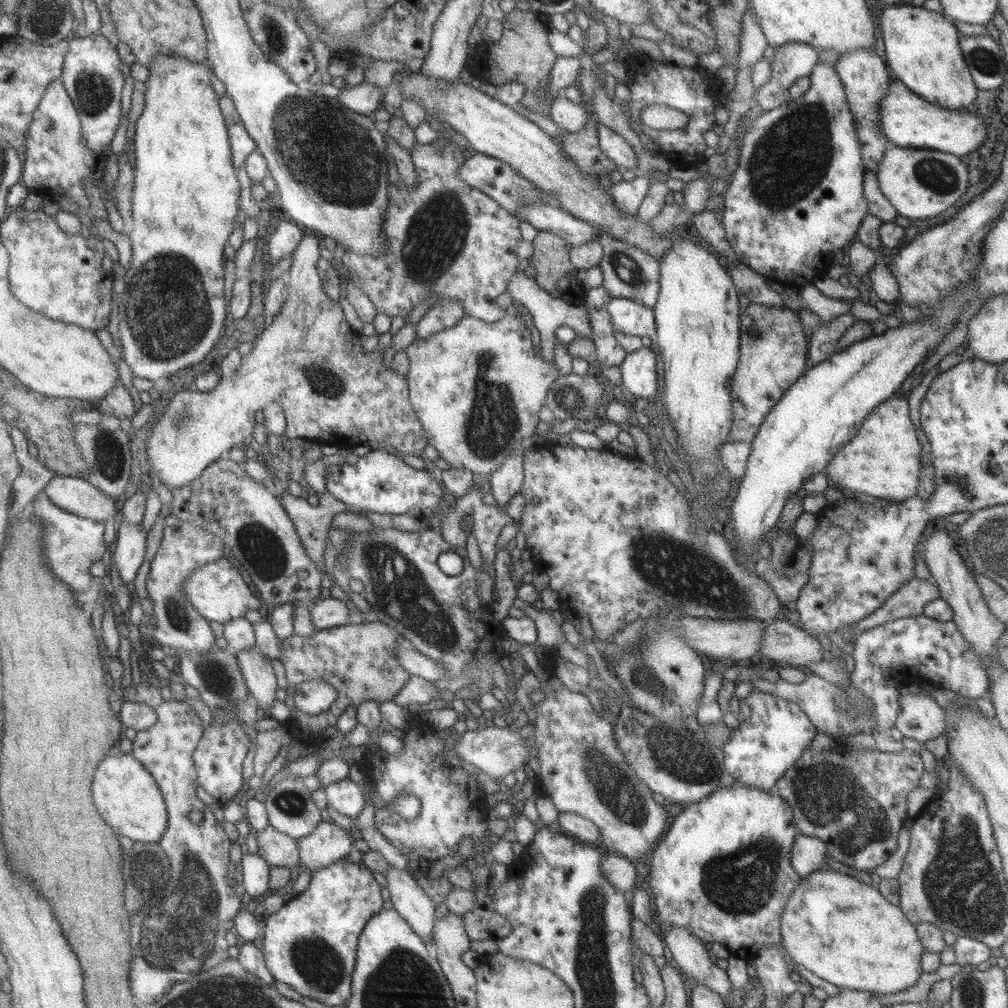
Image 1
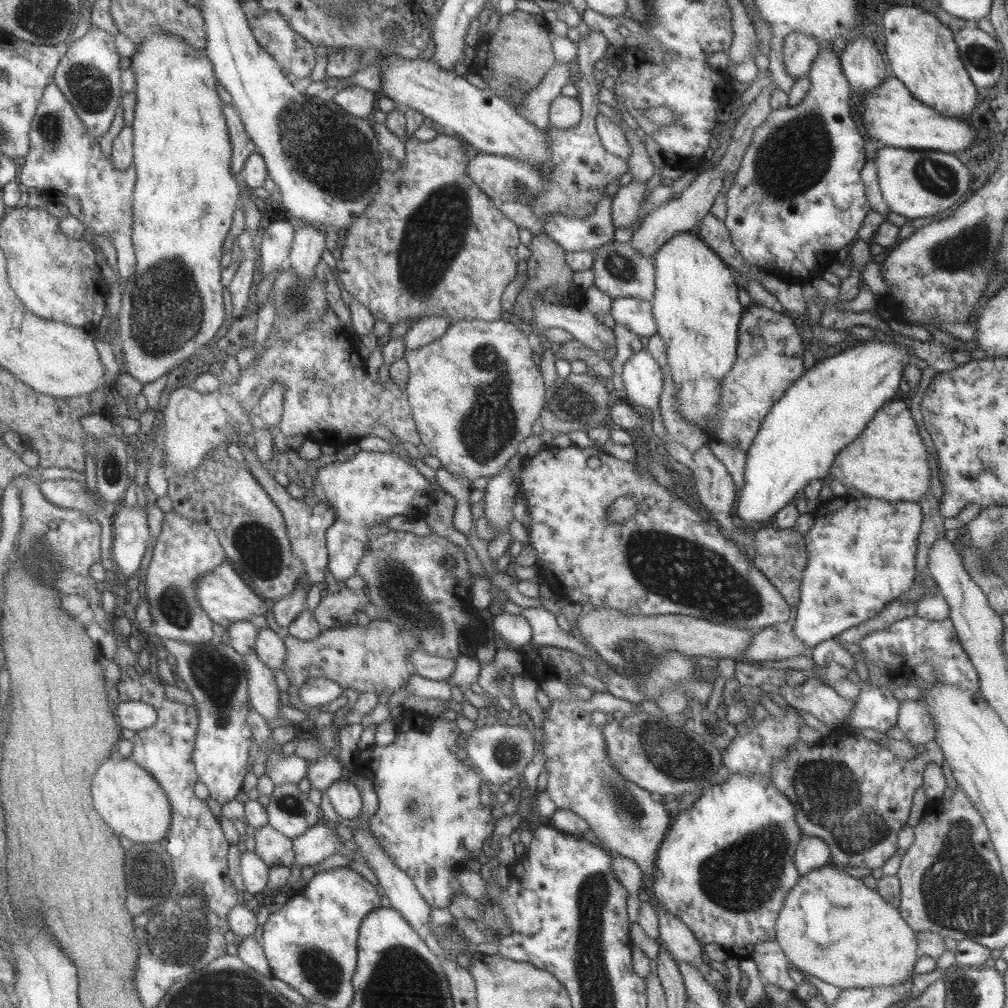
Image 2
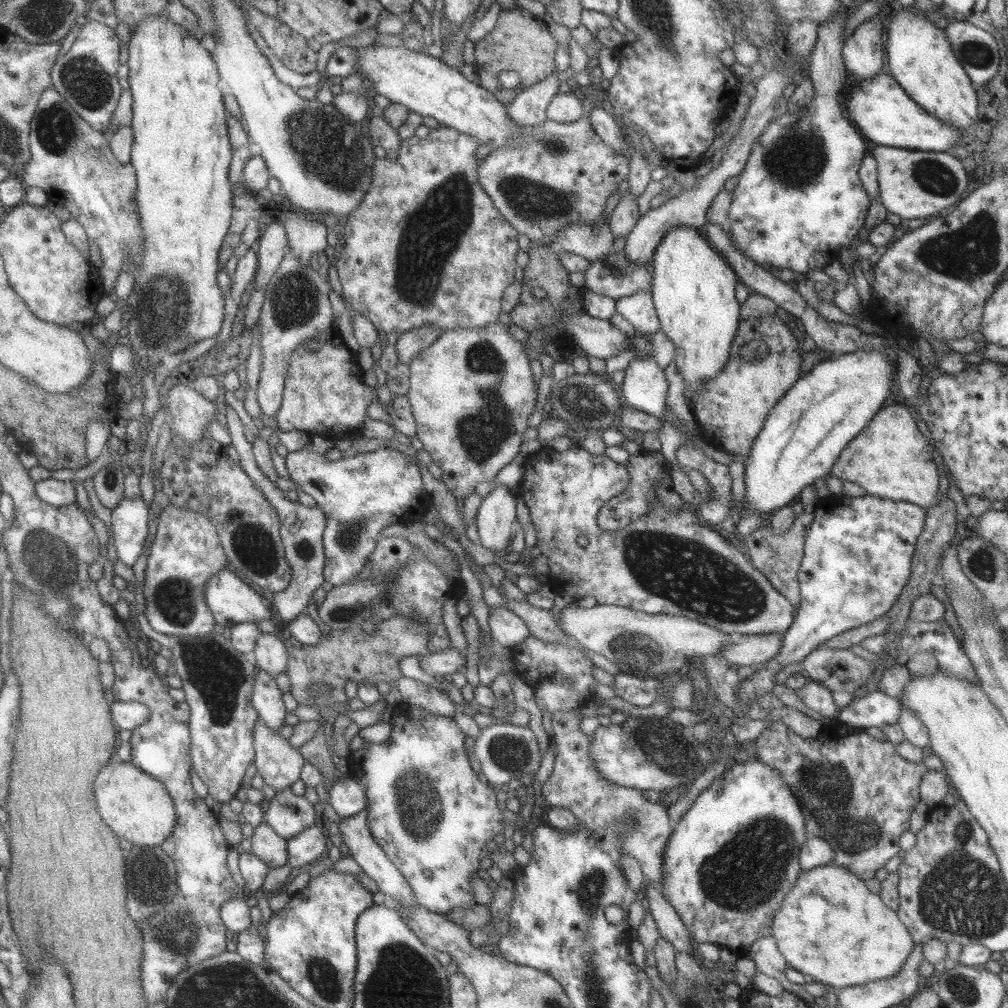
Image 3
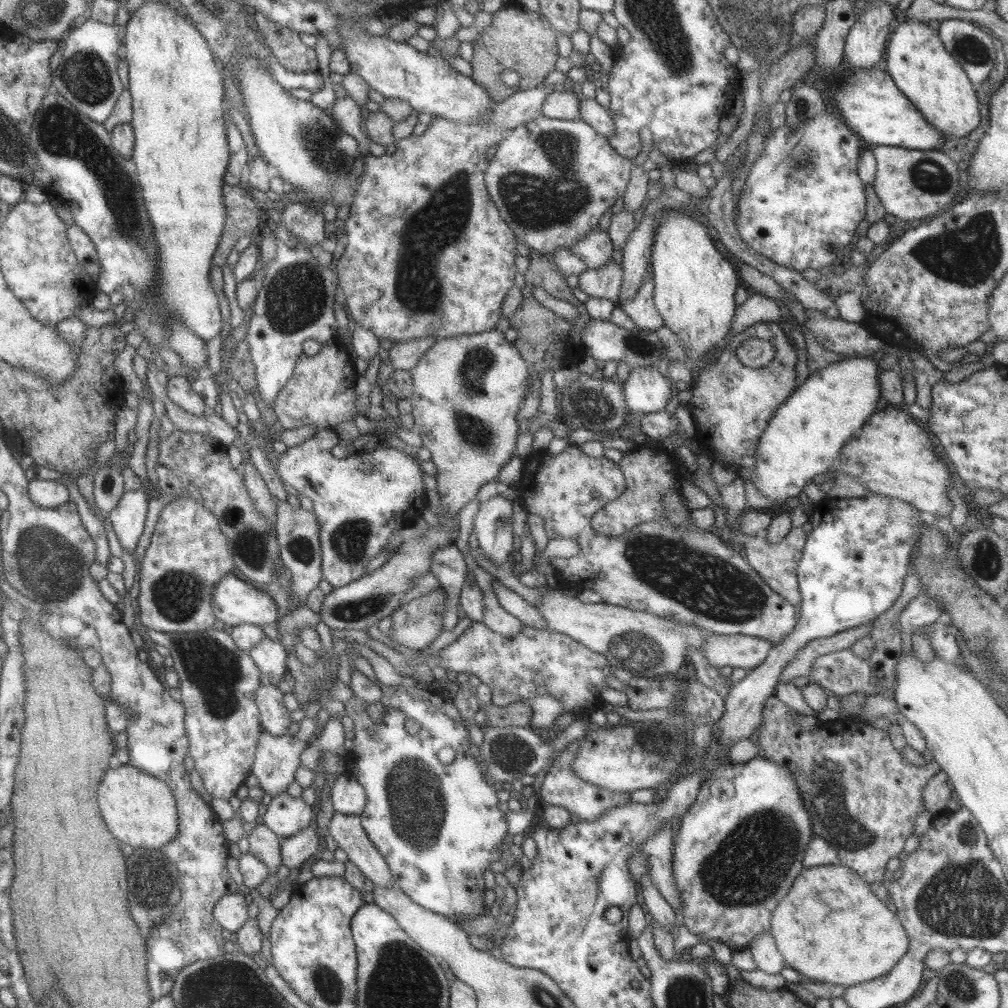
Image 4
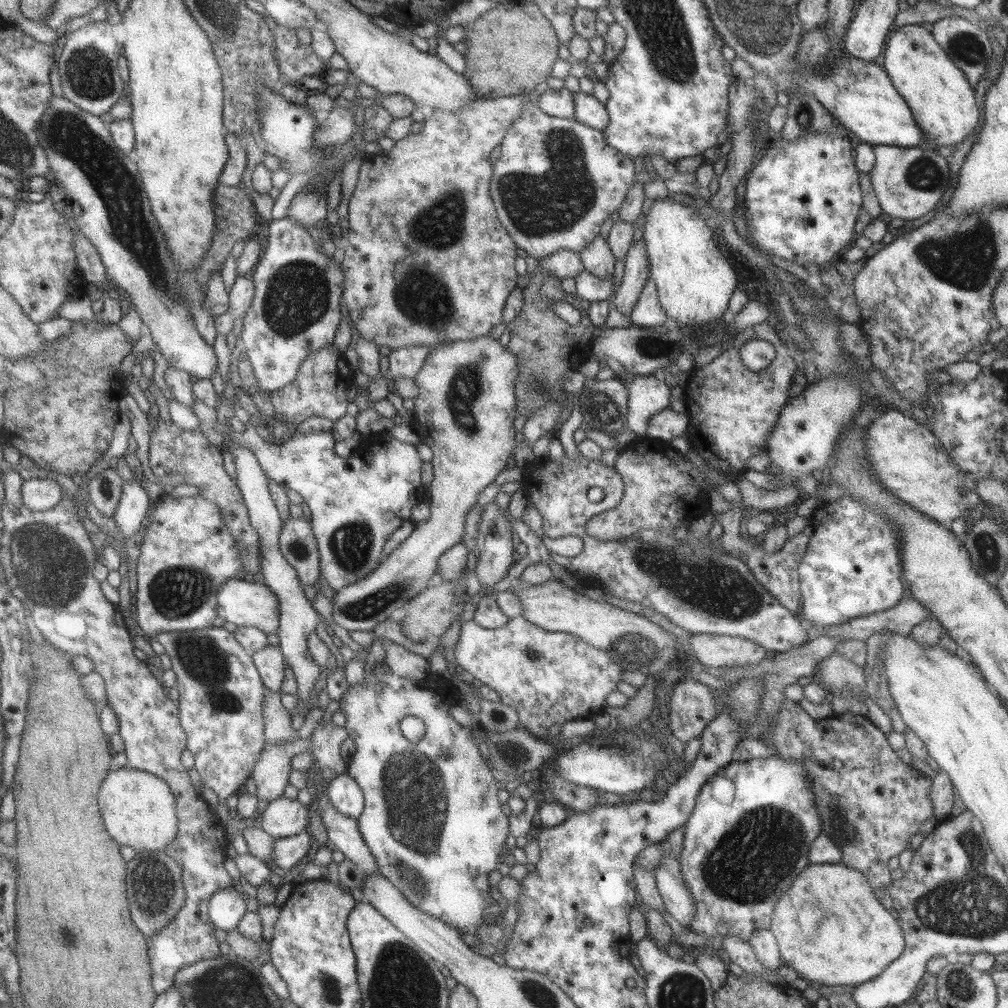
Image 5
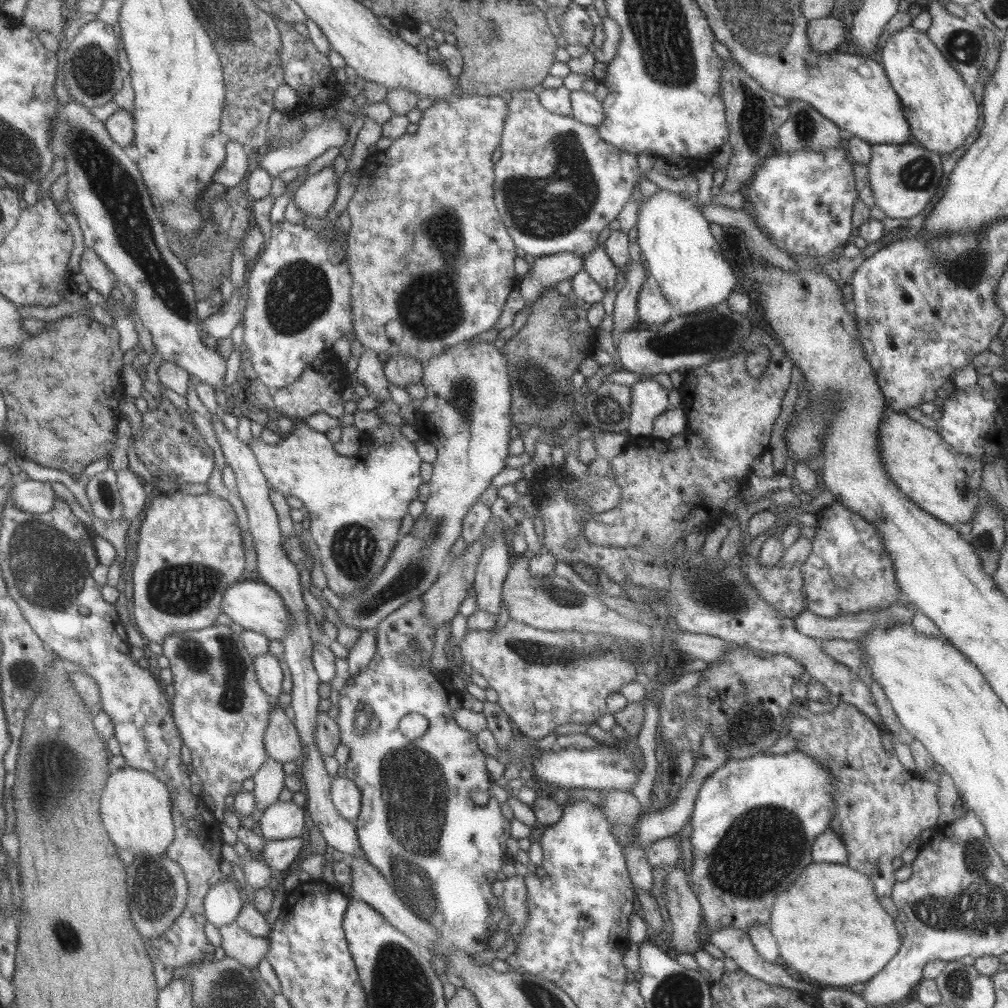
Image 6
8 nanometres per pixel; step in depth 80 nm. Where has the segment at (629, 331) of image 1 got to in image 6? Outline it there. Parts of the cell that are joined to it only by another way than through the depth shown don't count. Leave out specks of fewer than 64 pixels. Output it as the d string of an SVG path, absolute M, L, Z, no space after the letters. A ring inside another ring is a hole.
M647 275L637 299L637 318L645 324L662 325L675 315L675 310L663 296L656 280Z

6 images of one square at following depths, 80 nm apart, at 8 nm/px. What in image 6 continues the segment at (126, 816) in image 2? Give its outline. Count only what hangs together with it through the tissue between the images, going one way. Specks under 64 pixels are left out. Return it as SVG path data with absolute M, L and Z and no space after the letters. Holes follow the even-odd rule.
M131 767L109 773L100 794L99 810L103 828L119 849L133 854L165 854L174 840L169 789L150 772Z

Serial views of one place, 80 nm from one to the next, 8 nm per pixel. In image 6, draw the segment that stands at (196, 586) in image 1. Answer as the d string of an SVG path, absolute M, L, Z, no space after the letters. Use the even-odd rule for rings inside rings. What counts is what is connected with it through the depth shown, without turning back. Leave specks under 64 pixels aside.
M241 580L227 587L221 599L220 613L228 616L231 621L239 625L244 630L253 631L255 633L264 635L269 641L279 640L285 637L285 633L291 629L291 618L283 600L279 594L266 586L259 584L259 582L251 580Z

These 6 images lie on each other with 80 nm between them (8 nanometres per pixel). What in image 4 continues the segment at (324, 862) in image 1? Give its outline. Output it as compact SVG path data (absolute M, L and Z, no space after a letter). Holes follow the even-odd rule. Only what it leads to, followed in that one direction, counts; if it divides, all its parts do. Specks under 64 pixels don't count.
M302 828L279 844L280 863L287 869L299 868L304 860L319 850L319 835L314 828Z

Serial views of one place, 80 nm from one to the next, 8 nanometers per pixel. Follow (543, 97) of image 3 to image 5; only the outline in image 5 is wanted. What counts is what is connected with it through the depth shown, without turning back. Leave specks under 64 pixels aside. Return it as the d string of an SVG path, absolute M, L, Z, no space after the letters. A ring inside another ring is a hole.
M532 93L509 97L491 98L469 101L459 112L447 112L447 110L433 110L429 118L421 123L423 128L416 134L409 133L400 140L395 141L389 152L377 155L366 155L361 162L358 173L358 181L352 191L347 205L347 247L340 263L344 274L344 287L342 300L345 302L351 324L357 330L358 336L375 344L375 346L387 346L390 350L397 350L404 346L428 346L437 348L442 342L449 340L469 340L483 336L499 322L502 322L502 310L509 293L517 284L514 260L517 257L513 239L507 234L505 228L497 222L495 207L489 194L489 178L491 178L491 162L489 155L493 148L500 144L503 135L511 122L521 114L525 101L531 101L536 96Z

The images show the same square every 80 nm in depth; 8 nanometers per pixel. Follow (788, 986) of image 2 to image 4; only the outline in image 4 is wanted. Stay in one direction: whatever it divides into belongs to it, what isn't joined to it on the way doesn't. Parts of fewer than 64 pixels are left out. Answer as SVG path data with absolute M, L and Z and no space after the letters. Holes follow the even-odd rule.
M770 932L755 935L748 942L747 947L752 954L757 969L767 974L779 974L781 968L785 966L783 957L778 953Z

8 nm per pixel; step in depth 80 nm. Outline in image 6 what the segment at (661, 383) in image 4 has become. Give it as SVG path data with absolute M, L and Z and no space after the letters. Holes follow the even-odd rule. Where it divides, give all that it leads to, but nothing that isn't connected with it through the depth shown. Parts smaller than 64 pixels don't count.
M653 378L632 384L630 417L626 432L638 438L652 434L652 424L668 405L668 390Z

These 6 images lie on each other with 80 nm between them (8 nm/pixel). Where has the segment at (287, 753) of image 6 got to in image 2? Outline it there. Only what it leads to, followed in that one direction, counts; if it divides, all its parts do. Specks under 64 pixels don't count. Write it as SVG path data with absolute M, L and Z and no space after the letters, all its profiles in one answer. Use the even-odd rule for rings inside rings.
M253 652L243 656L248 676L249 706L266 720L280 717L279 692L274 671L265 666Z

